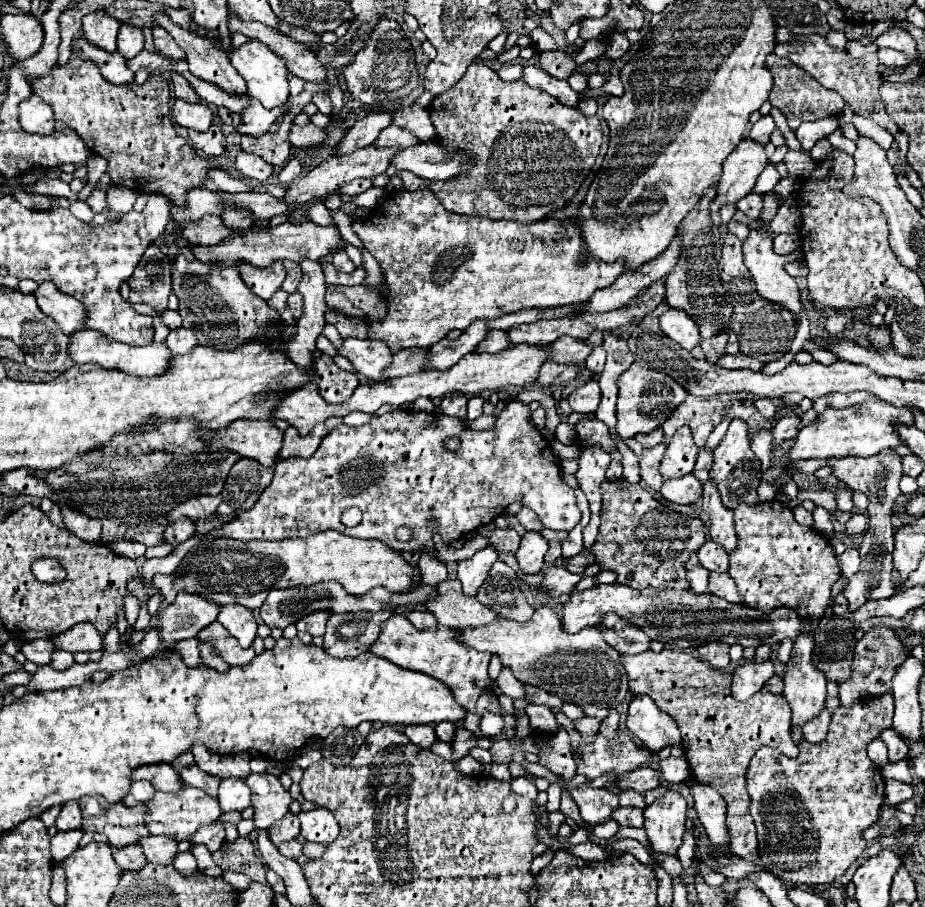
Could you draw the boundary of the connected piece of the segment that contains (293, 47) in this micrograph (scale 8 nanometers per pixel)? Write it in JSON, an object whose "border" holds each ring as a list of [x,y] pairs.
{"border":[[[230,12],[228,16],[228,30],[240,32],[246,38],[256,38],[262,44],[266,44],[276,56],[280,56],[288,70],[292,74],[296,74],[302,80],[314,80],[314,82],[324,82],[326,78],[326,70],[324,66],[316,60],[316,54],[296,42],[292,42],[290,38],[286,38],[282,32],[262,24],[262,22],[244,22],[238,18],[238,14]]]}

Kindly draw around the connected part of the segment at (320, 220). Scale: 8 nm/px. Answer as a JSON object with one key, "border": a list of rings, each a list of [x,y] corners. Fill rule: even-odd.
{"border":[[[316,202],[316,204],[310,208],[308,216],[310,216],[310,220],[312,220],[312,222],[316,222],[316,224],[320,224],[320,226],[336,224],[336,222],[332,220],[332,214],[328,212],[328,208],[326,208],[322,202]]]}

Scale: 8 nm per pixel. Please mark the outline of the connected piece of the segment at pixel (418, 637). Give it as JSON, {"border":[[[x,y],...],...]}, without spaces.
{"border":[[[396,612],[386,622],[382,622],[382,632],[370,652],[390,660],[392,664],[434,676],[436,680],[444,682],[452,690],[456,702],[462,704],[468,712],[474,710],[474,704],[488,682],[488,662],[490,662],[488,652],[478,652],[474,648],[458,644],[458,640],[454,640],[452,628],[440,626],[440,628],[416,630],[416,626],[406,616]]]}

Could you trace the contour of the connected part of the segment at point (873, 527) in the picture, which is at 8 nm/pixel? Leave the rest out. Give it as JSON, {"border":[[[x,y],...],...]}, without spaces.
{"border":[[[882,450],[874,456],[868,458],[834,458],[830,460],[830,464],[834,466],[834,476],[838,476],[840,480],[844,480],[852,490],[864,492],[870,500],[868,504],[868,530],[864,534],[864,540],[860,544],[860,558],[862,558],[862,566],[860,570],[850,578],[844,596],[848,598],[848,602],[866,602],[866,600],[874,600],[878,598],[878,590],[882,590],[882,598],[890,598],[894,594],[894,586],[890,582],[890,570],[892,570],[892,550],[894,550],[894,530],[890,524],[892,518],[892,506],[894,500],[900,496],[900,488],[898,482],[902,478],[902,464],[900,464],[900,456],[892,450]]]}

